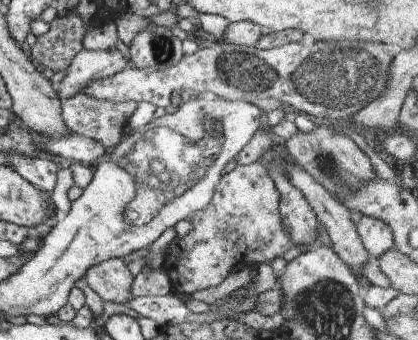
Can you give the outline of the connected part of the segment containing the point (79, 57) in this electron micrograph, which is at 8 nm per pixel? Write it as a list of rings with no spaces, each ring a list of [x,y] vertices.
[[[117,48],[103,52],[81,49],[67,68],[67,76],[57,84],[57,92],[61,101],[73,97],[82,88],[93,81],[98,81],[130,66],[131,60],[123,57]]]

